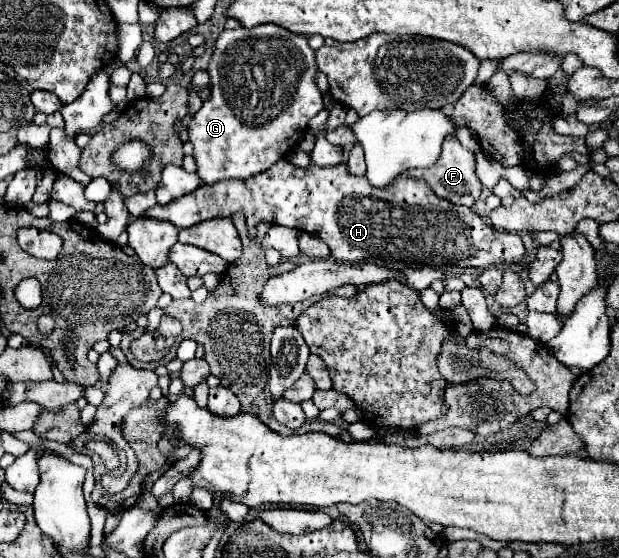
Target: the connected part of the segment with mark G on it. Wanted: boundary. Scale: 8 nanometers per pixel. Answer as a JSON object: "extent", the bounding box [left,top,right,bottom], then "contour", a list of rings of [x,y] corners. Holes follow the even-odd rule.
{"extent":[188,24,324,184],"contour":[[[260,24],[250,30],[224,30],[216,40],[216,50],[208,66],[212,90],[210,100],[204,102],[204,106],[194,114],[192,122],[188,124],[188,134],[194,146],[194,160],[198,166],[200,180],[204,184],[214,184],[230,178],[250,178],[268,170],[288,150],[292,150],[306,132],[308,120],[324,108],[322,94],[314,82],[316,72],[318,66],[314,50],[300,34],[292,34],[276,24]],[[270,42],[278,42],[280,46],[272,48]],[[266,60],[272,64],[270,72],[264,66]]]}

